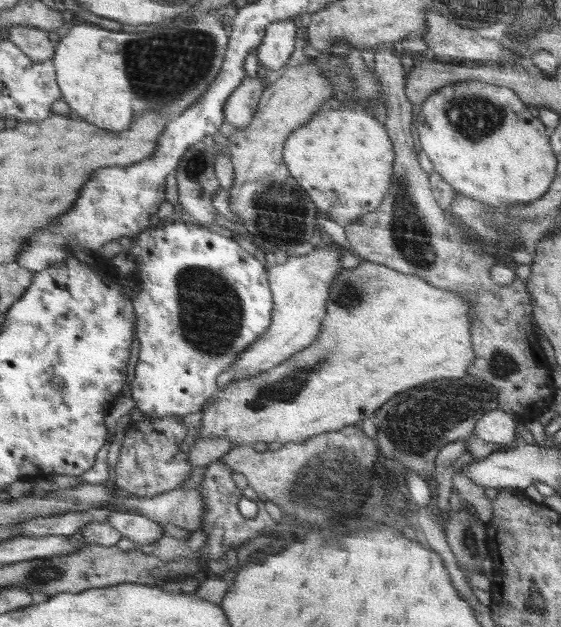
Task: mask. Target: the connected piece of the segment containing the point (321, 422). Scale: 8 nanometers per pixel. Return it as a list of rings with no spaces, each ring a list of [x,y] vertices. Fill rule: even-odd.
[[[361,262],[357,268],[344,269],[340,268],[340,272],[335,276],[336,281],[332,284],[330,290],[330,300],[327,305],[327,314],[324,318],[322,328],[311,345],[306,349],[300,350],[294,356],[288,358],[287,361],[281,362],[279,365],[273,366],[267,371],[259,372],[254,377],[247,379],[236,379],[230,384],[218,390],[218,394],[213,397],[210,408],[201,411],[202,418],[197,432],[193,433],[193,440],[198,437],[221,436],[229,438],[235,446],[250,445],[256,442],[281,442],[282,444],[304,442],[308,437],[316,436],[324,432],[336,431],[348,425],[359,425],[365,418],[370,418],[378,409],[391,400],[392,397],[402,393],[412,387],[423,385],[424,383],[440,380],[445,378],[462,378],[467,375],[467,368],[475,361],[475,351],[472,350],[471,336],[471,302],[463,296],[459,296],[455,292],[442,290],[439,287],[432,286],[423,278],[402,274],[374,262]]]

